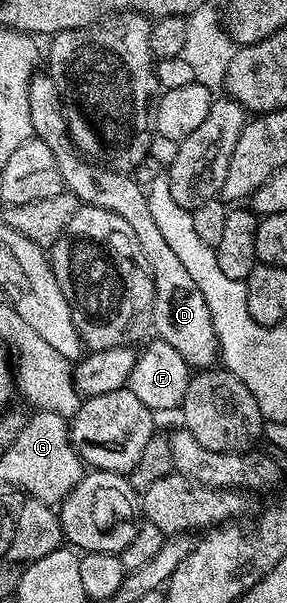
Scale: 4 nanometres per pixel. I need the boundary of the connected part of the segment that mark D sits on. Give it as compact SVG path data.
M38 72L31 77L28 116L32 116L33 137L41 138L44 144L48 144L48 148L52 148L52 156L56 156L63 187L69 193L75 194L79 203L108 208L108 212L124 216L132 232L136 232L136 240L140 240L140 248L154 281L153 333L158 333L155 335L161 341L172 344L172 348L176 348L176 352L180 352L180 356L184 356L184 360L192 368L213 367L220 358L220 336L214 330L212 314L208 312L208 300L204 300L204 292L196 288L196 280L192 280L188 268L180 264L176 252L172 252L164 235L160 233L160 227L154 223L143 184L130 174L109 170L104 165L83 158L74 149L70 133L66 131L64 103L58 97L58 89L49 73Z

